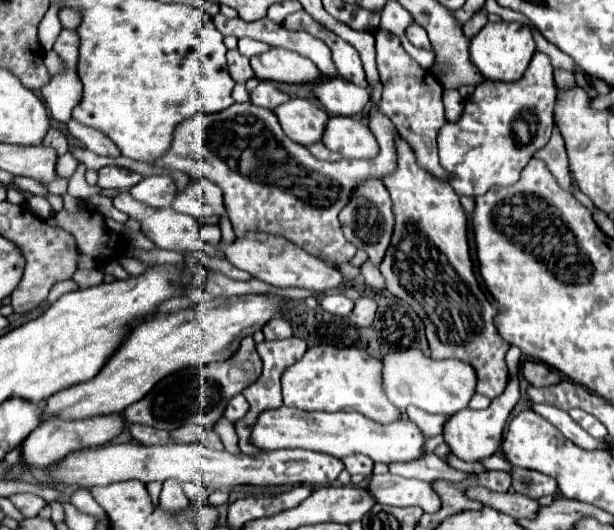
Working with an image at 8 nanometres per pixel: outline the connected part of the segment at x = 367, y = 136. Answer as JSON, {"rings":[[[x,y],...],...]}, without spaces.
{"rings":[[[331,117],[321,141],[329,151],[337,151],[347,159],[371,159],[379,153],[371,129],[353,117]]]}

